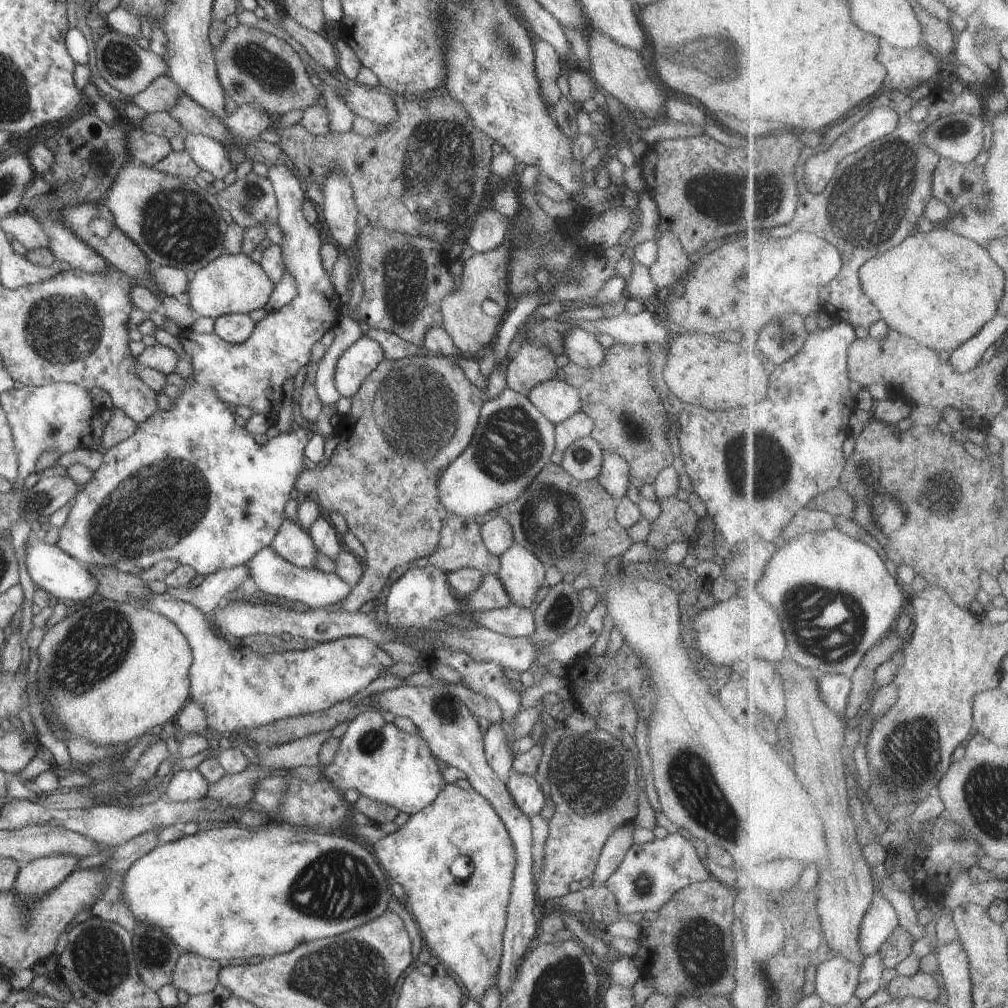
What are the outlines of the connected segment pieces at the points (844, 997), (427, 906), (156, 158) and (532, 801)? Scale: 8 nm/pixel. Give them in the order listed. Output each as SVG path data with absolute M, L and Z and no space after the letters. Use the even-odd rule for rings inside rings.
M835 955L832 959L818 960L816 992L826 1003L834 1006L848 1004L860 986L862 967L844 955Z
M451 784L446 786L438 793L438 796L425 809L419 813L410 815L408 822L398 827L394 832L382 837L373 846L374 856L378 860L380 868L388 874L388 878L398 884L402 884L407 897L407 904L410 905L410 912L414 914L414 921L421 931L422 944L432 952L432 954L440 958L440 962L446 965L452 974L456 976L456 980L464 986L464 990L468 992L470 999L477 1000L481 1004L484 993L489 987L492 987L497 982L497 974L499 971L499 964L501 963L501 956L503 953L503 932L507 923L507 906L510 902L511 886L513 881L513 872L516 868L516 851L514 843L494 810L494 807L481 794L474 792L474 790L463 790Z
M135 127L127 132L127 147L129 148L130 158L147 167L160 162L172 151L170 141L167 138L142 132Z
M512 775L505 778L506 786L515 800L515 805L525 814L536 816L541 814L544 806L544 793L540 784L528 775Z

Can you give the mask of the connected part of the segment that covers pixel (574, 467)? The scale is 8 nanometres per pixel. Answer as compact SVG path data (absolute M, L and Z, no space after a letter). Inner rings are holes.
M591 436L570 443L563 451L561 467L577 481L596 479L601 471L604 450Z

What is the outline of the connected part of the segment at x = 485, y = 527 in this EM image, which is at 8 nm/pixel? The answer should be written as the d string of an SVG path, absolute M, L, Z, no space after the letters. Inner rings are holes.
M494 513L481 520L481 535L486 548L498 558L515 543L511 524Z

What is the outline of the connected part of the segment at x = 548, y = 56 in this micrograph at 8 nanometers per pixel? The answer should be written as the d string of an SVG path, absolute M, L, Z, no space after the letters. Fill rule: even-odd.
M544 40L534 44L533 47L535 75L538 79L539 93L551 112L555 102L561 97L561 90L557 85L557 80L562 74L559 54L552 45Z

